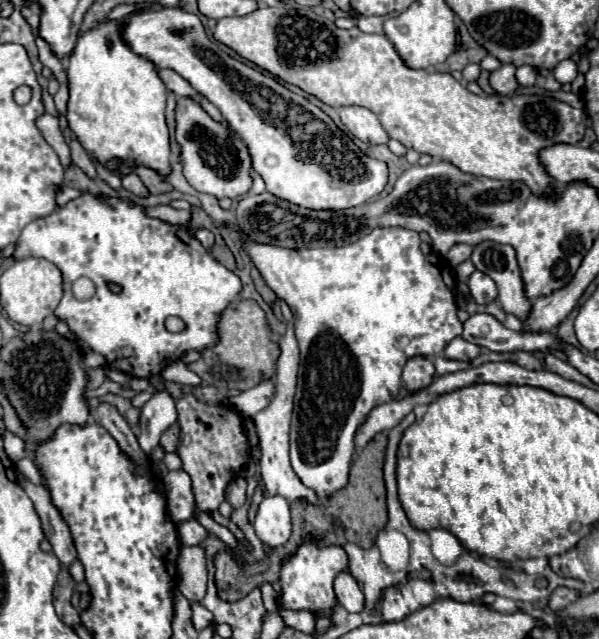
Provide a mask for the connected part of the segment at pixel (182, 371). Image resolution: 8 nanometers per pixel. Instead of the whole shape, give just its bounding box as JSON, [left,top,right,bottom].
[162,361,202,385]

